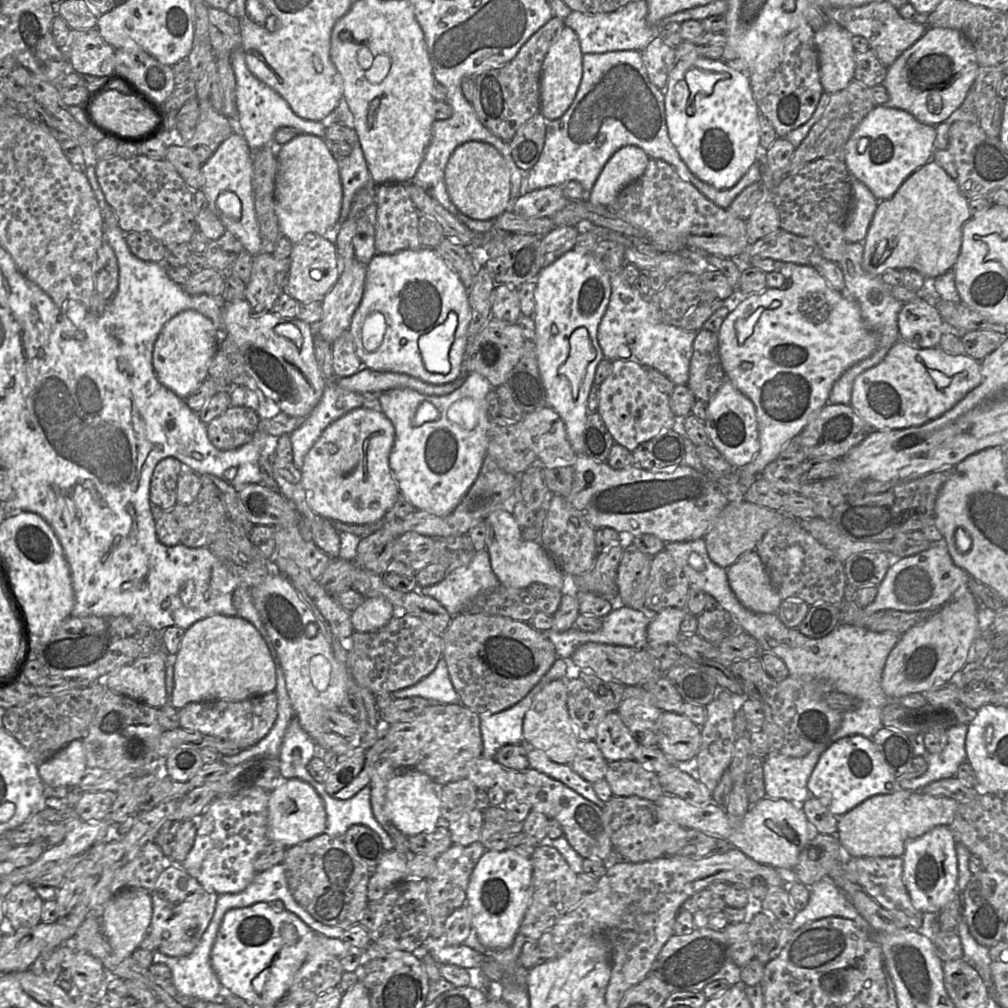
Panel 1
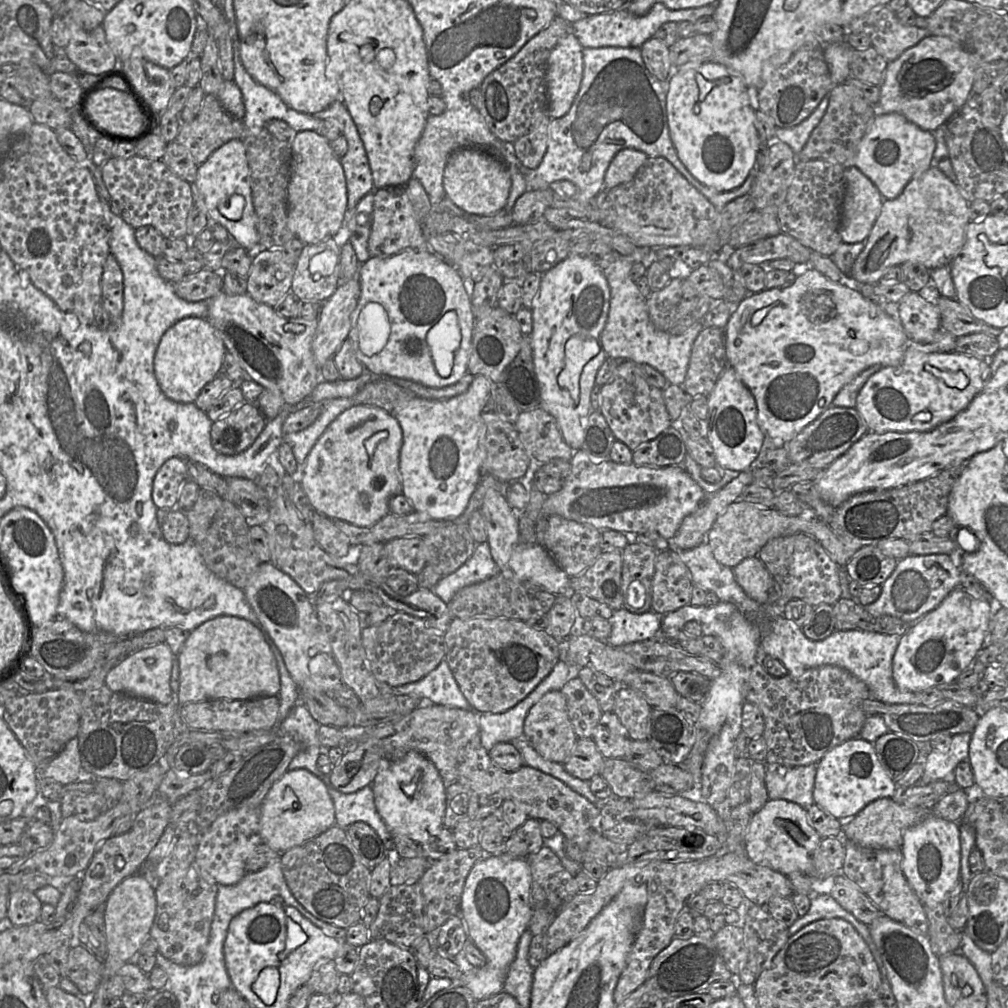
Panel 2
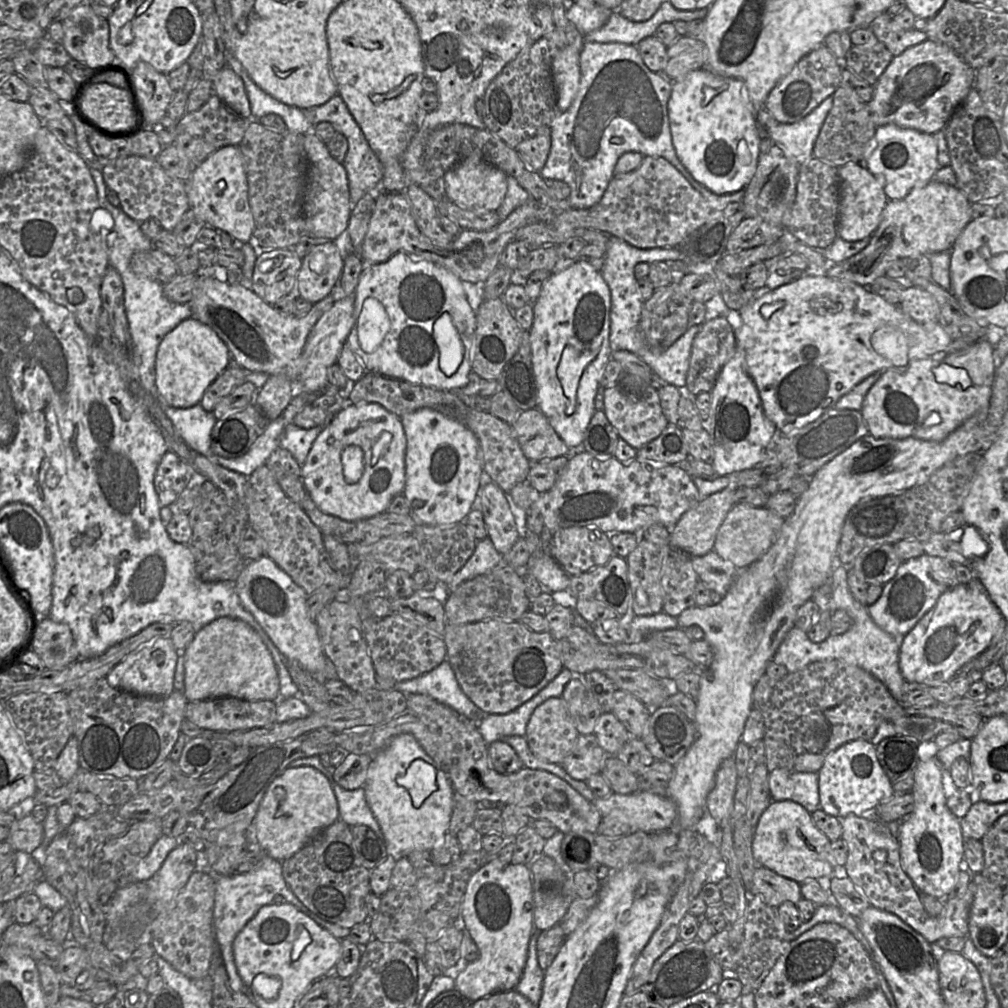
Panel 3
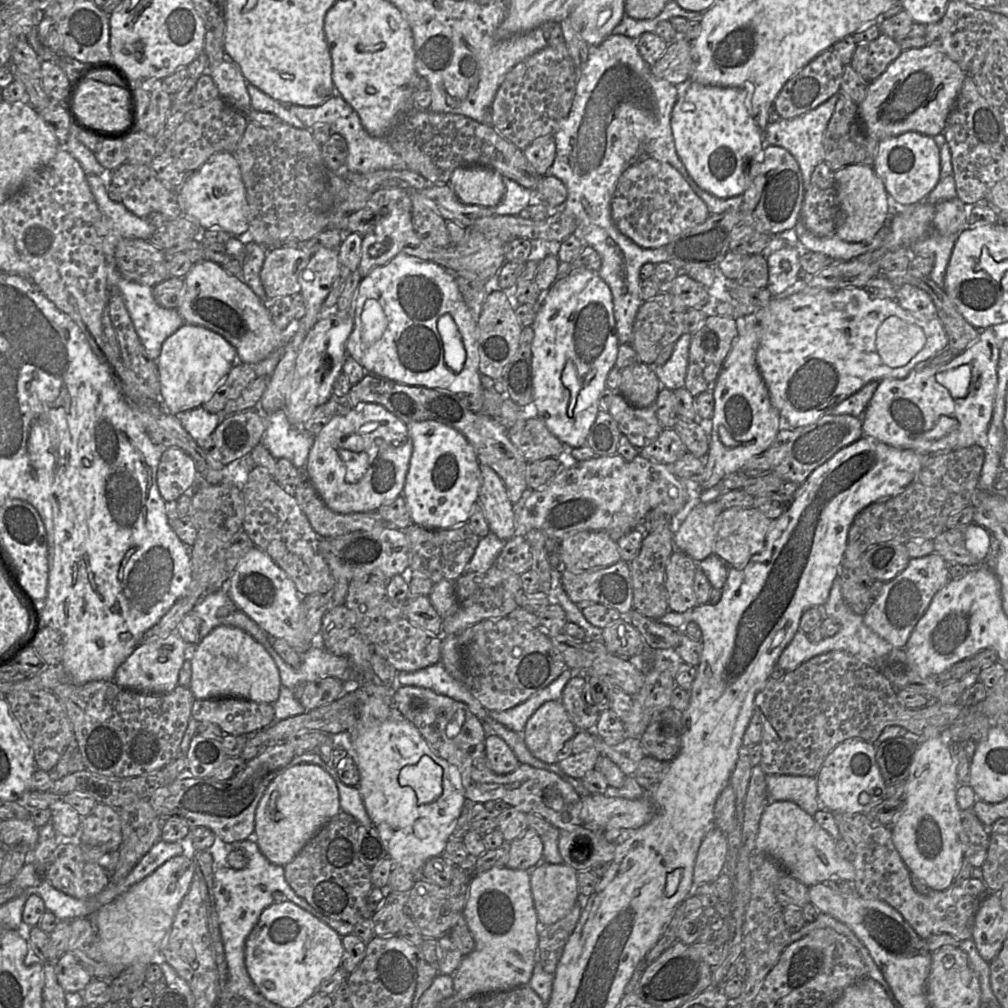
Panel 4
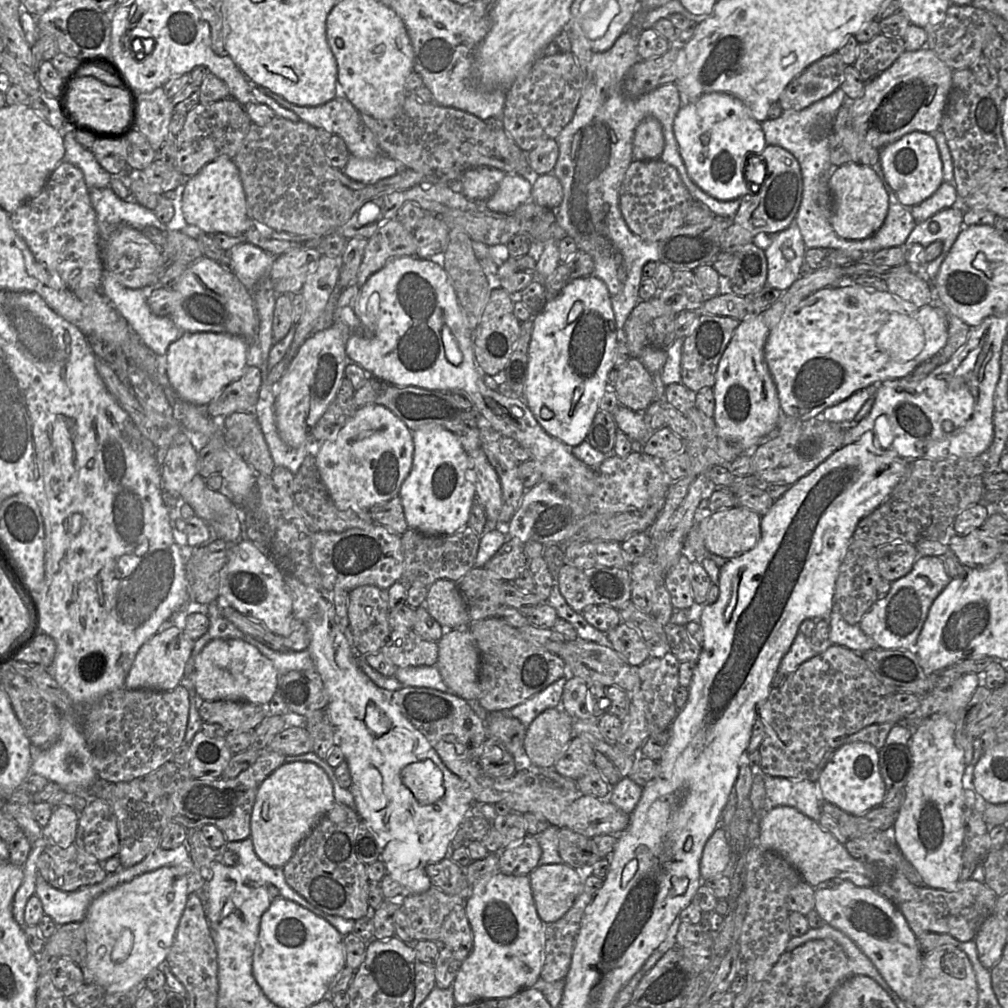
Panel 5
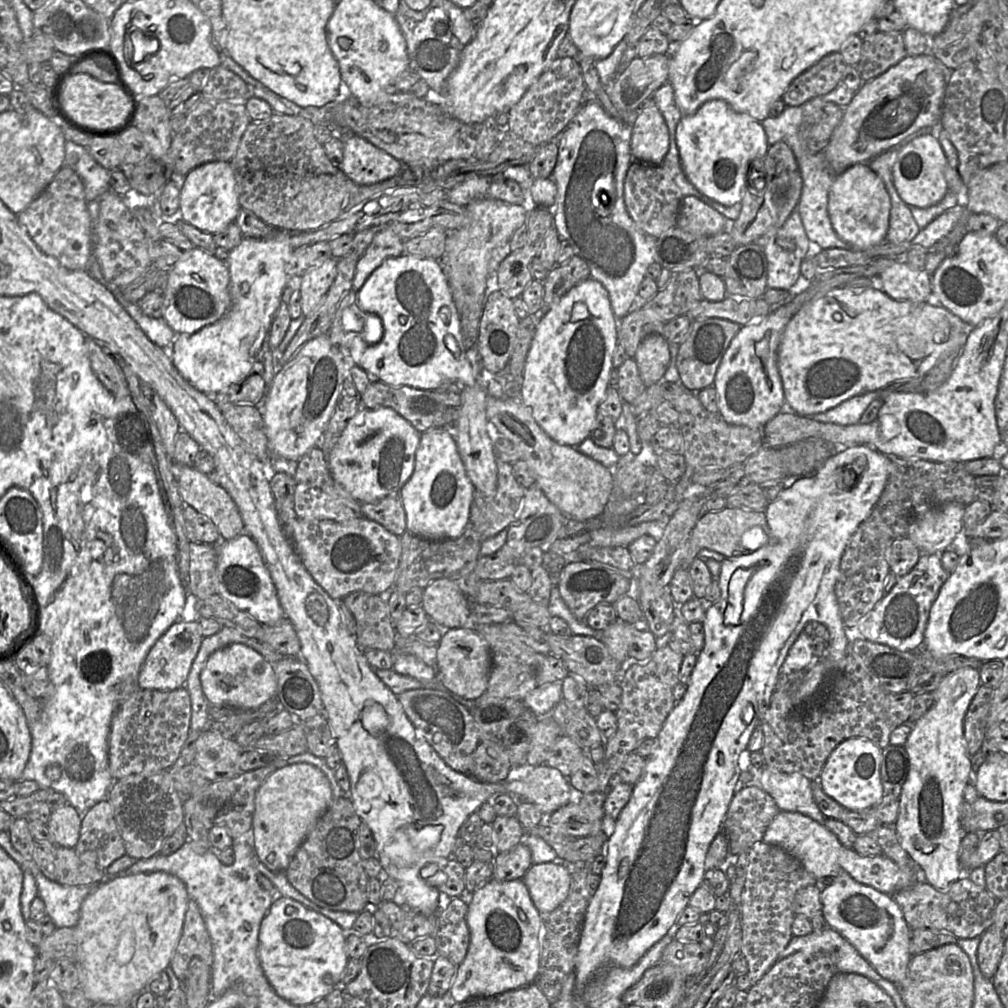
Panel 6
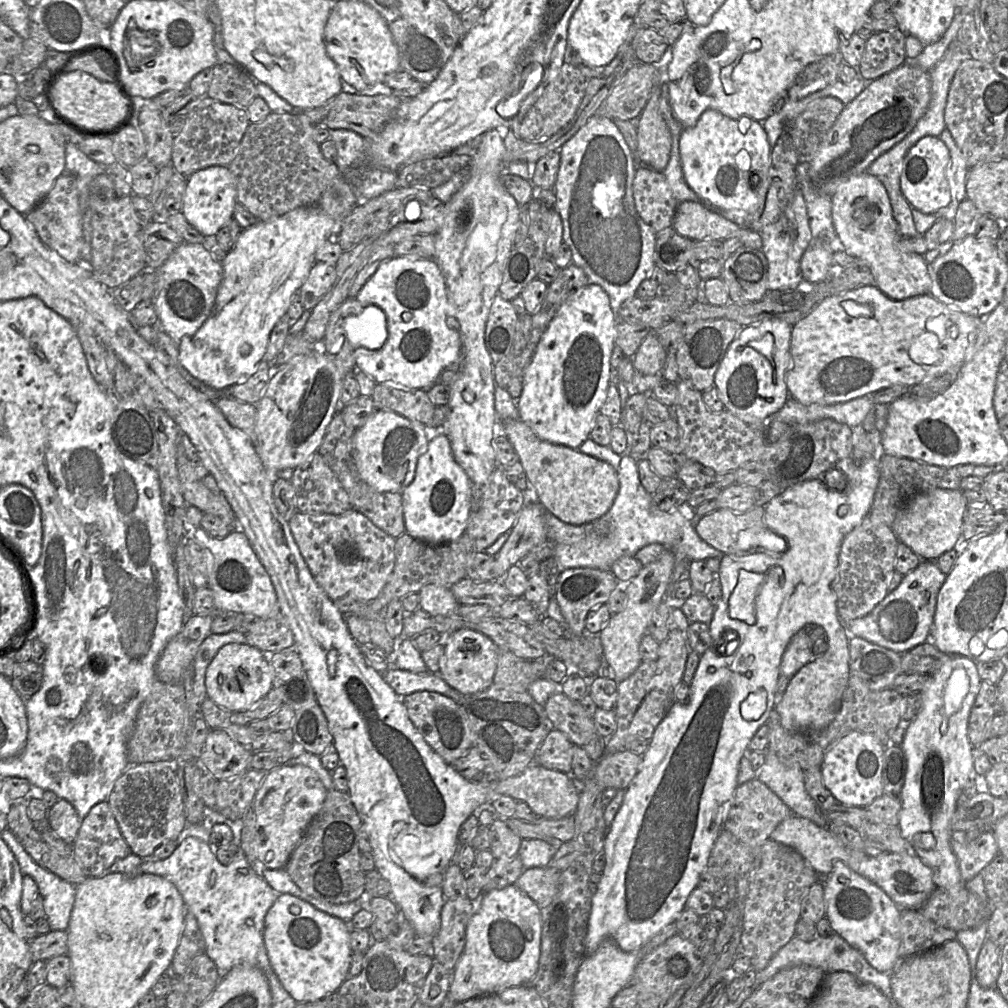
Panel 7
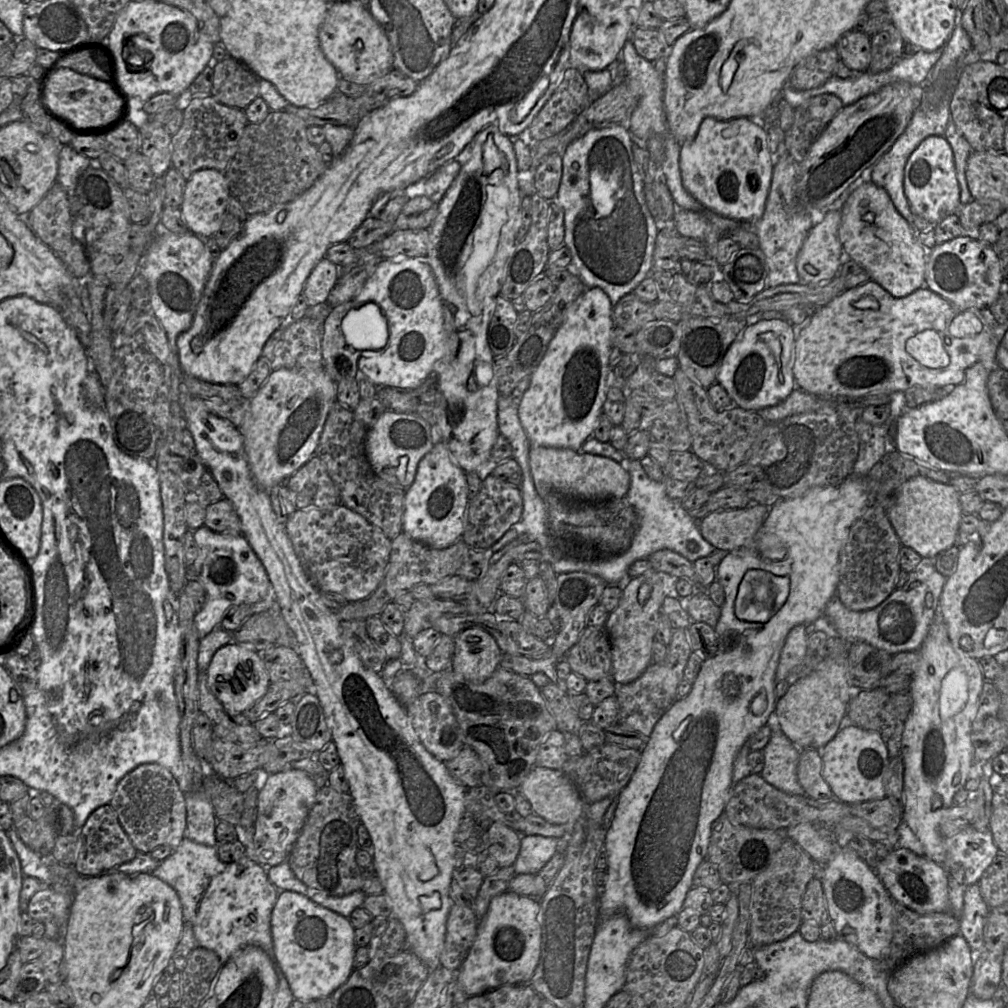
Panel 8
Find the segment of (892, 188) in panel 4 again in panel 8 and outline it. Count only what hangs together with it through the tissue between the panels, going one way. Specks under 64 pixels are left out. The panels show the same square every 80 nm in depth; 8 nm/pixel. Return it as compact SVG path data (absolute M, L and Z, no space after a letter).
M944 136L927 137L911 154L905 167L904 192L912 212L933 225L956 213L961 205L960 186L953 150Z

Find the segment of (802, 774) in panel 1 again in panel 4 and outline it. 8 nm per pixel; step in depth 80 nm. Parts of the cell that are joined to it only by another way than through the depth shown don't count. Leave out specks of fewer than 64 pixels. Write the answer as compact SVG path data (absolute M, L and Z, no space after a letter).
M766 775L769 804L789 801L798 805L810 816L825 810L818 798L815 777L793 775Z

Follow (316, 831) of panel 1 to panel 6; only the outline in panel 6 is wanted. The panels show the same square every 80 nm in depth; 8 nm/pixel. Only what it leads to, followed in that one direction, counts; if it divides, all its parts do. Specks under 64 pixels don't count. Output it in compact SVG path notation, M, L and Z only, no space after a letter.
M289 764L270 774L256 792L252 820L254 851L259 860L273 872L285 872L297 849L313 830L332 800L329 780L320 769L311 764Z

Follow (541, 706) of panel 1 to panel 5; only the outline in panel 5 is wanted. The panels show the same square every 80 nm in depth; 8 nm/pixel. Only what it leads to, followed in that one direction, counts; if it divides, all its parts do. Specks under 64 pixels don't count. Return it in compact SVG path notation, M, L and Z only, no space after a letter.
M550 708L527 726L523 746L533 765L553 768L573 736L572 718L562 708Z

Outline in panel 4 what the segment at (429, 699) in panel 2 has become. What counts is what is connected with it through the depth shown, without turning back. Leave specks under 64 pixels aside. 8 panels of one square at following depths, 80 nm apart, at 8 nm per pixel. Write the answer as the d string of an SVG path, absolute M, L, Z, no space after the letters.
M441 663L411 673L397 672L396 684L426 688L437 694L462 702L481 721L486 720L489 716L487 710L471 695L465 682L452 677Z

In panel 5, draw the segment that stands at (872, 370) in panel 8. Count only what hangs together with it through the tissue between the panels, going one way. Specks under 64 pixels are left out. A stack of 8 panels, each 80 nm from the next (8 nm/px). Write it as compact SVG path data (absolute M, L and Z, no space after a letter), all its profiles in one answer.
M859 285L824 288L806 297L792 308L788 308L780 321L770 330L764 345L764 357L769 372L776 385L781 406L781 412L798 418L808 420L822 413L826 408L834 406L849 398L855 392L867 388L872 384L881 384L885 381L908 377L920 364L939 354L947 343L947 322L942 310L936 310L931 305L921 308L913 306L909 302L898 300L890 292L867 290Z

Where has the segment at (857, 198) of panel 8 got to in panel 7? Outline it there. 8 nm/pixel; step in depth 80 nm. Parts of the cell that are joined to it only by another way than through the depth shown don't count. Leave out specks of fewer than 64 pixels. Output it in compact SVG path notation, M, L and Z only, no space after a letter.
M868 172L850 177L832 195L832 220L845 251L868 263L876 286L890 299L901 301L928 294L932 285L930 264L924 255L899 249L902 238L887 190L883 183Z

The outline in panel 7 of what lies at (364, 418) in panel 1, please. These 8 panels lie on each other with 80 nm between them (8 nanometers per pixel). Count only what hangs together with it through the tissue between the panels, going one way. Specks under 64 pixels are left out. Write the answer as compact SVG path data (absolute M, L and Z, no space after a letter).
M376 409L353 435L354 461L361 479L378 492L401 493L414 479L417 460L428 446L426 426L390 410Z

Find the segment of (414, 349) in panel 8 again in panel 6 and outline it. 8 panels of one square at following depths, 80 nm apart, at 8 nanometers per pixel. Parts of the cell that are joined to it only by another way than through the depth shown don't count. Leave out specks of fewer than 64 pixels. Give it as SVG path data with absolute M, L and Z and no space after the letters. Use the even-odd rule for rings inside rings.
M410 254L387 258L357 292L357 304L363 312L378 315L383 324L383 337L377 344L369 345L361 337L355 337L349 347L352 364L365 370L373 380L390 386L410 386L422 390L436 390L444 382L461 382L468 387L476 385L464 346L460 316L439 260ZM401 315L407 316L405 324L399 320Z

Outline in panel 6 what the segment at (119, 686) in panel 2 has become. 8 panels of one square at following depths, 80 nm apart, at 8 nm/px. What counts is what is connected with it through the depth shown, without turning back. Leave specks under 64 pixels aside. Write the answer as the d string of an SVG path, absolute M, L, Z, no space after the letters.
M177 621L156 641L148 652L139 672L142 690L175 690L185 687L191 665L199 651L203 636L198 621Z

